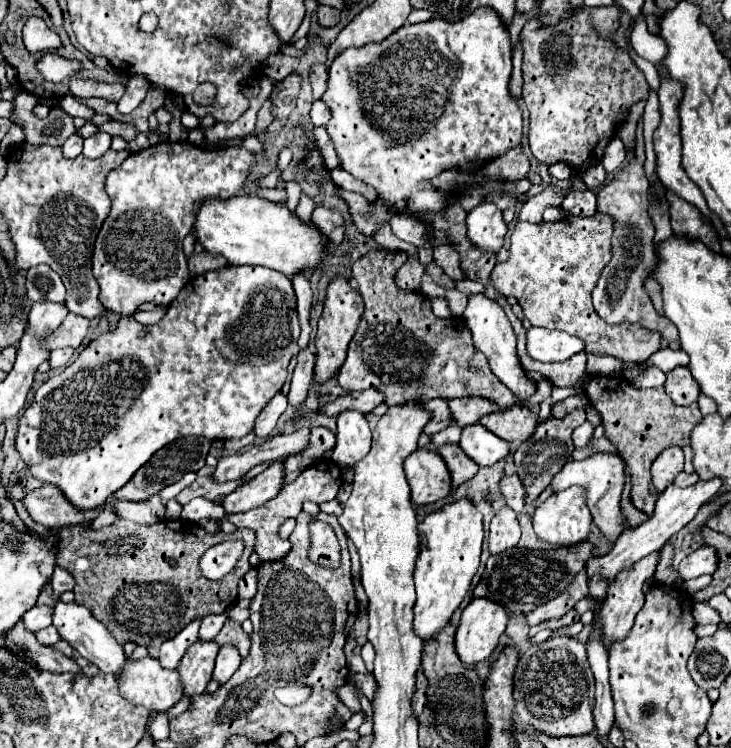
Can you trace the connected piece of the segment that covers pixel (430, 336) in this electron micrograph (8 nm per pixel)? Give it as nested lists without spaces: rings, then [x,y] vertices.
[[[405,252],[365,254],[351,266],[353,278],[365,302],[359,328],[349,344],[347,358],[339,370],[339,386],[345,390],[375,388],[385,394],[385,404],[403,406],[407,402],[427,402],[431,398],[479,396],[495,402],[501,410],[515,404],[539,406],[551,398],[551,382],[537,382],[537,392],[529,400],[517,400],[489,368],[489,360],[473,346],[471,332],[461,318],[437,318],[431,302],[421,292],[409,292],[395,284],[395,272],[405,264]]]

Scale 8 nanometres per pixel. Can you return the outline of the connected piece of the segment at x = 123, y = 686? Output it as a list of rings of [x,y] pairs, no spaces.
[[[145,656],[141,660],[135,658],[127,658],[127,662],[123,664],[121,672],[115,676],[119,692],[125,700],[129,700],[135,706],[145,706],[147,710],[155,710],[155,712],[165,712],[167,708],[175,706],[181,700],[181,686],[179,686],[179,672],[177,670],[167,670],[161,668],[159,660]]]

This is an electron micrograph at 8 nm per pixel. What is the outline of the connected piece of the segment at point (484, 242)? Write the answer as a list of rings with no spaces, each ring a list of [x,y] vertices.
[[[479,204],[467,214],[467,236],[483,252],[497,254],[503,248],[507,226],[495,204]]]

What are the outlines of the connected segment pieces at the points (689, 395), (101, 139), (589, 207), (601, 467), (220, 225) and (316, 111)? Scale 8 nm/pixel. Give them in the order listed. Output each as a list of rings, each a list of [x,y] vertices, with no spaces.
[[[679,366],[667,374],[665,390],[671,396],[671,400],[679,406],[693,404],[699,398],[699,384],[693,380],[687,366]]]
[[[97,132],[95,136],[85,140],[83,154],[87,158],[101,158],[109,150],[109,144],[111,144],[111,136],[107,132]]]
[[[585,190],[585,192],[575,192],[575,194],[567,194],[567,198],[563,200],[561,208],[565,214],[569,216],[593,216],[595,214],[595,192],[593,190]]]
[[[595,454],[589,456],[585,460],[573,460],[567,462],[561,472],[557,472],[557,476],[553,476],[551,480],[551,490],[553,492],[561,492],[569,486],[581,486],[585,488],[585,498],[587,498],[587,506],[591,510],[591,516],[595,524],[601,526],[601,532],[615,542],[617,536],[625,530],[625,520],[619,508],[621,502],[621,492],[625,486],[625,474],[623,474],[623,462],[619,456],[611,456],[611,454]]]
[[[231,196],[229,200],[209,198],[195,210],[193,234],[203,250],[221,254],[233,266],[265,266],[285,276],[317,268],[321,264],[323,236],[313,224],[301,224],[295,214],[283,204],[273,204],[255,196]]]
[[[315,100],[313,108],[311,108],[311,122],[315,126],[325,126],[329,122],[329,118],[331,118],[329,106],[323,100]]]

